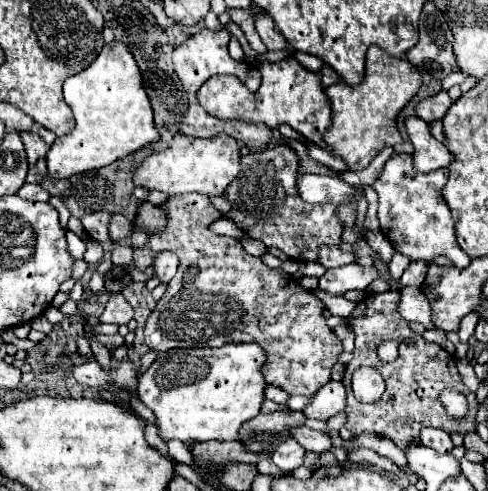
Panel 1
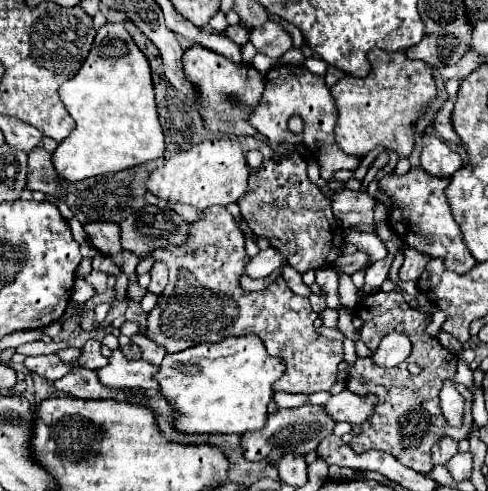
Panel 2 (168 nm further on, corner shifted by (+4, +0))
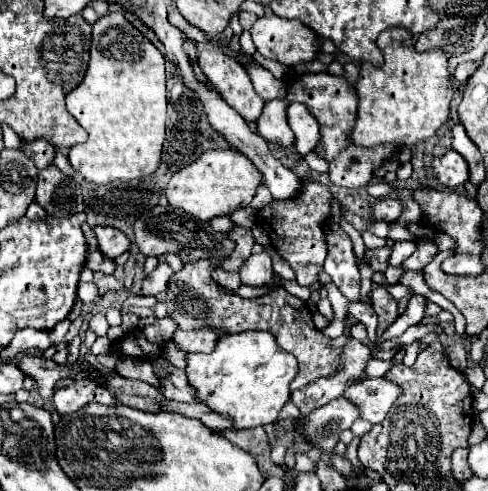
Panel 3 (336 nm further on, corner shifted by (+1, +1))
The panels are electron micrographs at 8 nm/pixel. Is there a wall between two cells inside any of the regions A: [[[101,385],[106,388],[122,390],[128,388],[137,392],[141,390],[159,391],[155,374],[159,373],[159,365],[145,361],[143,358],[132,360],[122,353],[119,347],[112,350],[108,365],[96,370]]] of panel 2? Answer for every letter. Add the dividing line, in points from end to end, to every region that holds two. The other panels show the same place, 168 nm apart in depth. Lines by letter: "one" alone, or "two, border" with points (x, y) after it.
A: one

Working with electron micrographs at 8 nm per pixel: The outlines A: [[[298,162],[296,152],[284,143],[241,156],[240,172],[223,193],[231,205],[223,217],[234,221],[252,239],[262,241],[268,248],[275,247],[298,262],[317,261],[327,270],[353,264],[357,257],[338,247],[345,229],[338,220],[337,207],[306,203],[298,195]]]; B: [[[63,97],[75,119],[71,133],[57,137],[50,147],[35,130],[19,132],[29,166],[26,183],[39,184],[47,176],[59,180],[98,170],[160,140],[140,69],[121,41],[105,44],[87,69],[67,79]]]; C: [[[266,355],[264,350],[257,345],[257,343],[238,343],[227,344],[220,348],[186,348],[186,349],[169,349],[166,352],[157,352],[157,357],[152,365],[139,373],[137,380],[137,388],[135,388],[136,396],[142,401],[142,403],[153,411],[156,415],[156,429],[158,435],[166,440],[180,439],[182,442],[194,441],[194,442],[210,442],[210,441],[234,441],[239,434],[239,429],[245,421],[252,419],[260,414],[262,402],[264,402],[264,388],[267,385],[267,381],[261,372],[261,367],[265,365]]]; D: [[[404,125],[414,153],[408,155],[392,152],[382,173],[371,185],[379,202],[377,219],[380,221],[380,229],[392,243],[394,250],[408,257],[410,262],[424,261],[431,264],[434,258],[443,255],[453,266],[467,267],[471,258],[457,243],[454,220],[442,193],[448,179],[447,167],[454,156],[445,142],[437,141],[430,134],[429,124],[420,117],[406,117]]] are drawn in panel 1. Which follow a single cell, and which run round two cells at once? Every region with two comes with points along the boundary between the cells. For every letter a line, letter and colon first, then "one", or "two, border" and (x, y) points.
A: two, border (337, 246), (323, 245), (317, 251), (317, 260)
B: two, border (50, 147), (45, 155), (47, 175)
C: one
D: two, border (411, 155), (412, 165), (419, 171), (428, 172), (440, 167), (446, 168)

